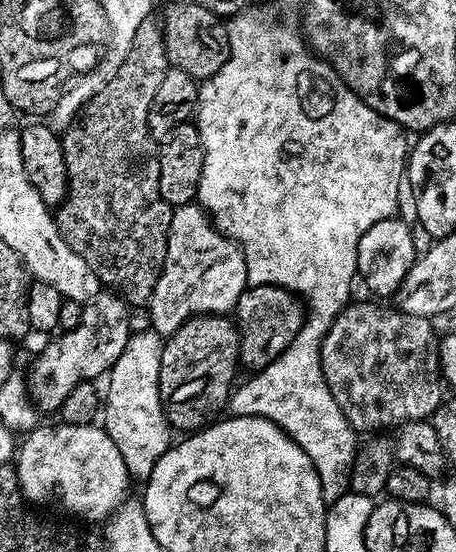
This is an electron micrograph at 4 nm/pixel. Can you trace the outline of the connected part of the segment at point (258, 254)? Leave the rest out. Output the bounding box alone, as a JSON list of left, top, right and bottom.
[196,16,408,504]

